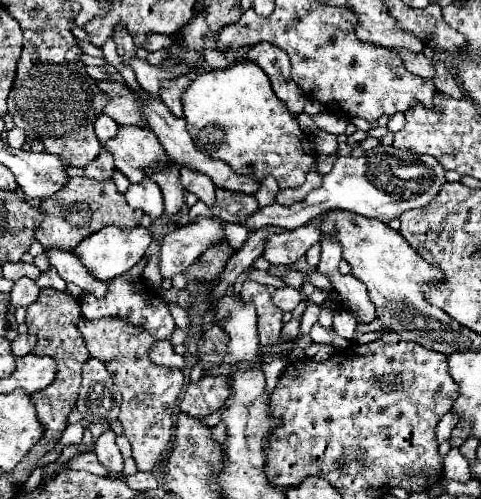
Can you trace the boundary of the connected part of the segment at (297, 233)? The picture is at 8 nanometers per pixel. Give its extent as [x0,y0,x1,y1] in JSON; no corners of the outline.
[264,218,320,266]

